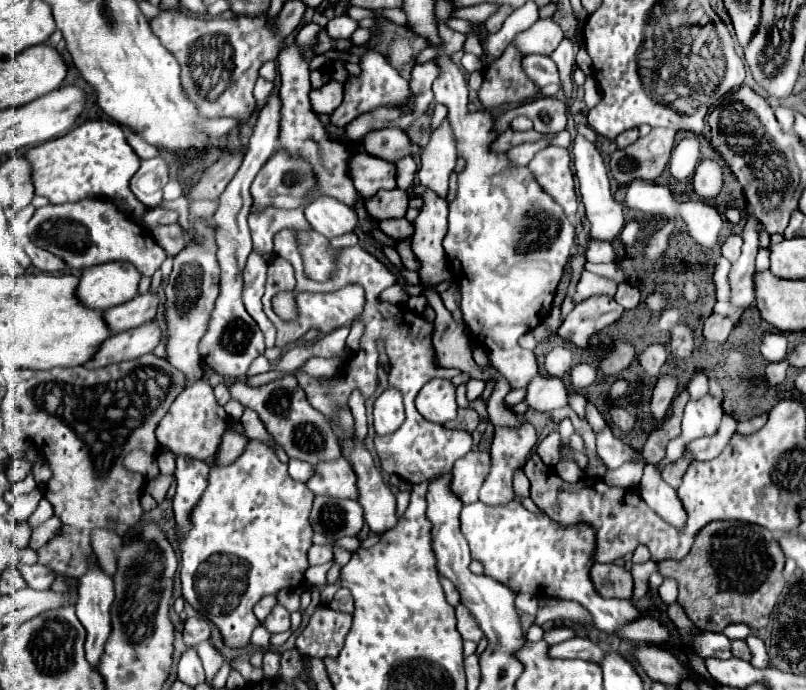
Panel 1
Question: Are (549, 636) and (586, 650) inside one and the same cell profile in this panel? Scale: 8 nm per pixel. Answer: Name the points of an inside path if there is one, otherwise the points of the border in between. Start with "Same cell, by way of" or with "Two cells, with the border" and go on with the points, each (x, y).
Two cells, with the border (549, 646), (558, 645), (558, 643), (563, 643), (564, 641), (567, 641), (568, 639), (571, 639), (572, 637), (576, 636)

